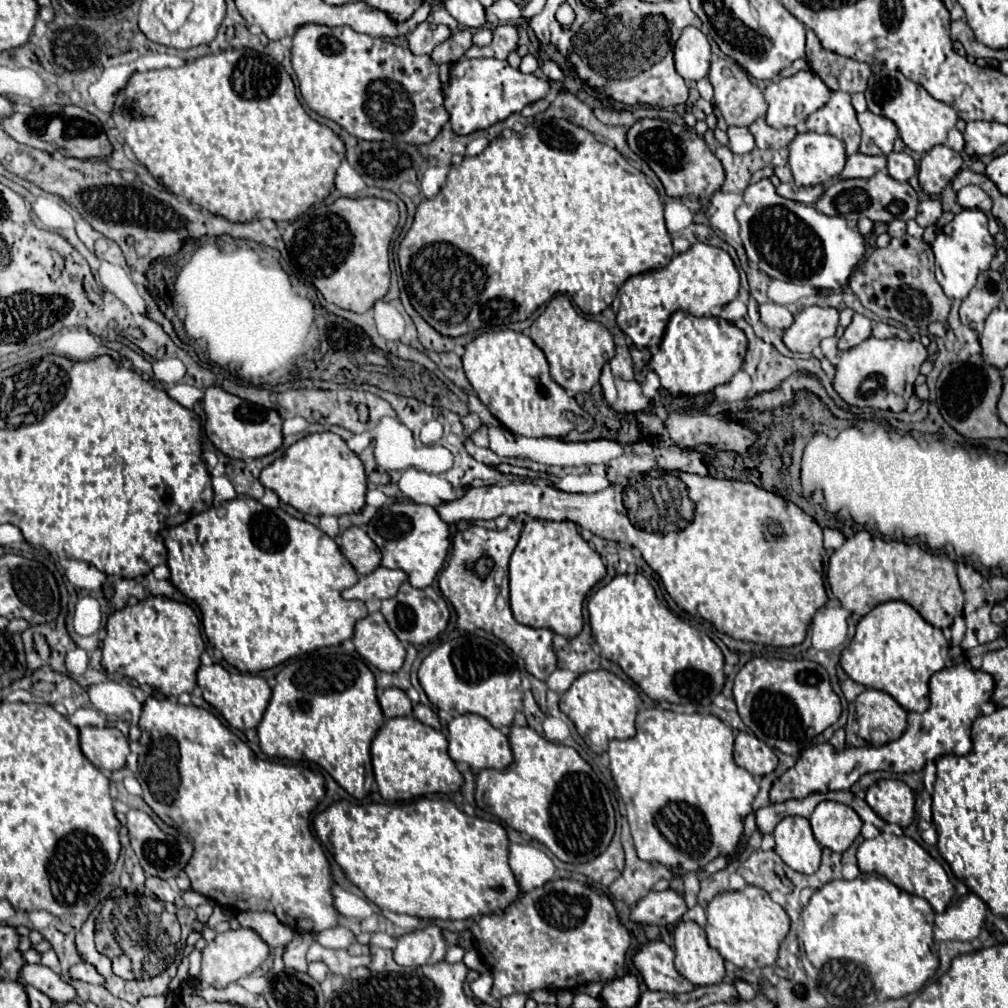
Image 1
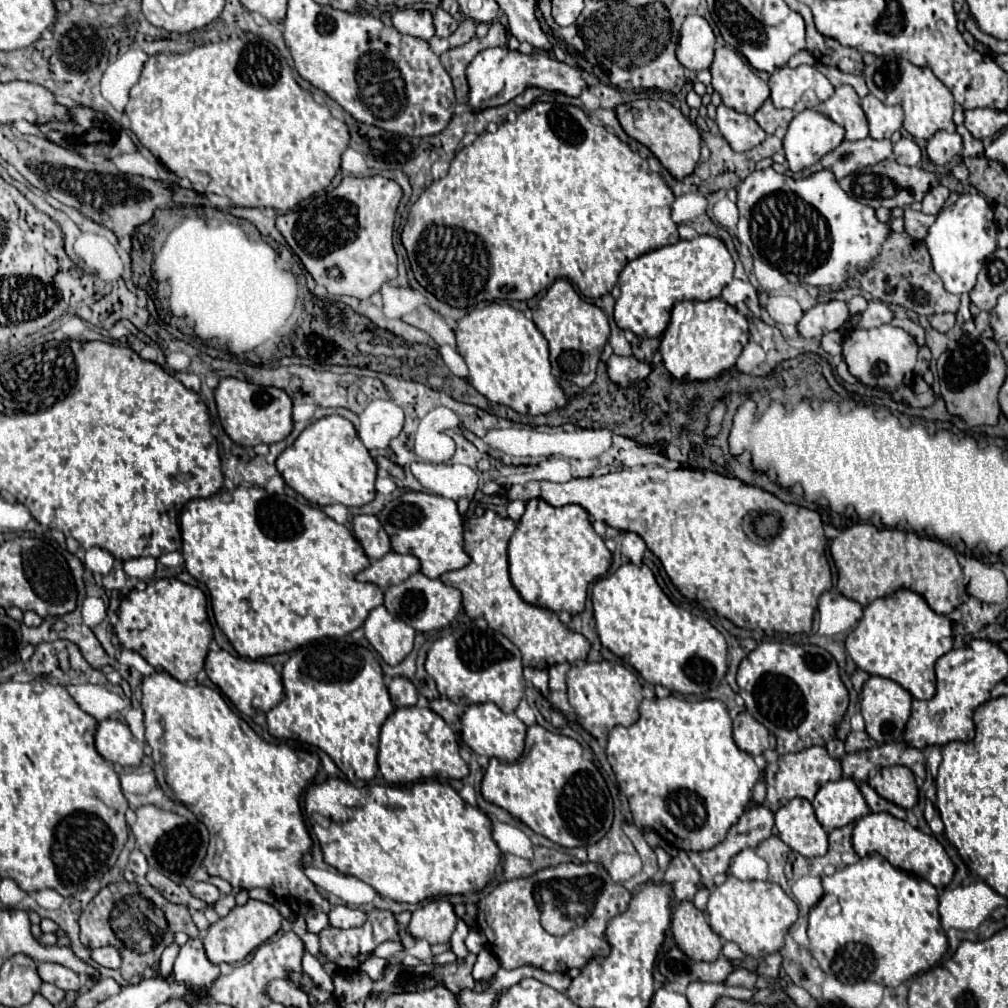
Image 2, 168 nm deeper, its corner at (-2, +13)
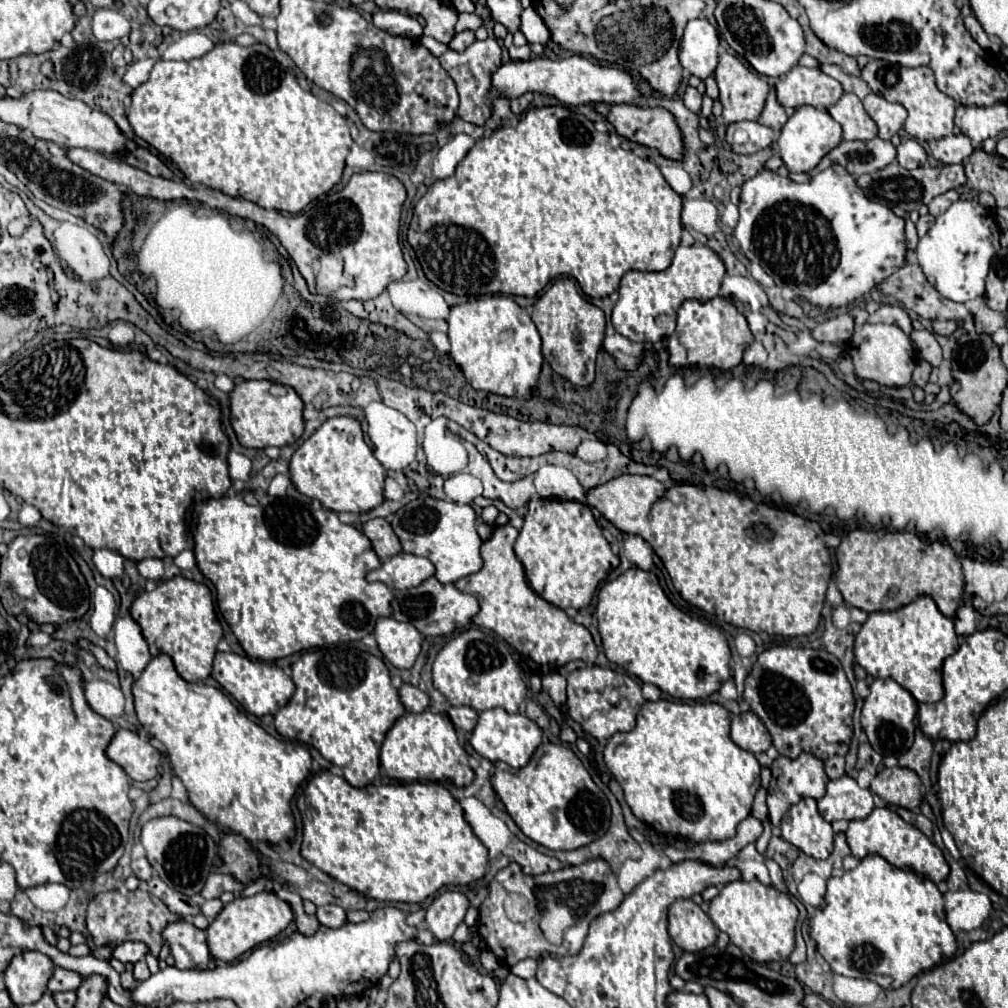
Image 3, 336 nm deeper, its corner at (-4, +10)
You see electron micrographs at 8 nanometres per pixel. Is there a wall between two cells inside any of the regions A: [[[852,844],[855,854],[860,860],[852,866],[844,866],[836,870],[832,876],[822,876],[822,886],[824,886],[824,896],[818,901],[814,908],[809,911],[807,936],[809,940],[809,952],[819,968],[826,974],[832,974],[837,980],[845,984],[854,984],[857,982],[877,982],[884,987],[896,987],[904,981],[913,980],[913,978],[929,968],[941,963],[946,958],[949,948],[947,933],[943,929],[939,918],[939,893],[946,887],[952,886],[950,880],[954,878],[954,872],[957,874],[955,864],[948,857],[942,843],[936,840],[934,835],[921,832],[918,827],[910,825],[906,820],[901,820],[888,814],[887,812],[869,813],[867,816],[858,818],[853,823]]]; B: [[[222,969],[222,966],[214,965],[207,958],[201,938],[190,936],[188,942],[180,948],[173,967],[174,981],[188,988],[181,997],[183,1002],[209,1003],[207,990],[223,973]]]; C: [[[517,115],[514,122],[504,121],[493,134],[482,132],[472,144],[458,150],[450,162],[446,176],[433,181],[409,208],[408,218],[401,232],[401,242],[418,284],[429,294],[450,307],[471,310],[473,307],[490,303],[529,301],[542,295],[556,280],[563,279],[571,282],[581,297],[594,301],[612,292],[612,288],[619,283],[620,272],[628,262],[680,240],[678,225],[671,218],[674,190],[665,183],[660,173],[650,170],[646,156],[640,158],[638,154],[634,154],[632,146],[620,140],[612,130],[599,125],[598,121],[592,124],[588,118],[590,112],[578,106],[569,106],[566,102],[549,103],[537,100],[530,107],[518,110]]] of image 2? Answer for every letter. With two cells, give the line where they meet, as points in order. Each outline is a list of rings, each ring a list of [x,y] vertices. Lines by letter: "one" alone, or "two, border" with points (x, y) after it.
A: two, border (860, 858), (872, 852), (878, 853), (895, 867), (925, 879), (939, 892)
B: one
C: one

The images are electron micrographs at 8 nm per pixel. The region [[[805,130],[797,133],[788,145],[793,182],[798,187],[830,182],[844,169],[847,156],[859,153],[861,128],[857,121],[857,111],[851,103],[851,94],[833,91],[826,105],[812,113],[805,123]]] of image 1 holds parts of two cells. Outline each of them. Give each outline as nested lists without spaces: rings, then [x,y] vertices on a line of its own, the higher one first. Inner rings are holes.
[[[833,91],[826,105],[812,113],[805,123],[805,129],[828,134],[845,143],[847,156],[859,153],[861,128],[857,111],[851,103],[851,94]]]
[[[805,129],[797,133],[788,145],[790,156],[787,164],[790,166],[793,182],[798,187],[809,187],[812,184],[830,182],[844,169],[846,163],[845,143],[832,135],[816,133]]]

